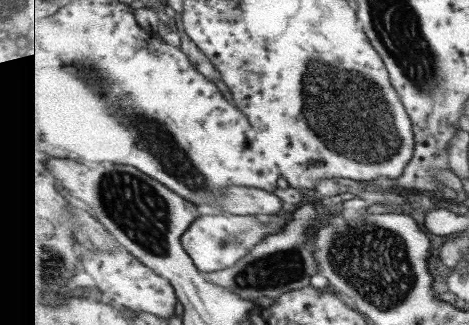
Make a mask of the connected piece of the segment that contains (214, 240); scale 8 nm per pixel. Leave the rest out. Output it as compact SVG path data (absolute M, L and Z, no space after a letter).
M244 213L201 215L192 222L182 240L183 246L187 248L194 263L203 273L206 273L234 267L277 228L278 225L274 224L274 219L261 218L259 215Z

